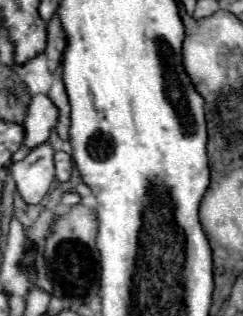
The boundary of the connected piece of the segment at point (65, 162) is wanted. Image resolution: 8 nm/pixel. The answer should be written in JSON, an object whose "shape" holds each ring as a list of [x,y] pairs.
{"shape":[[[55,152],[55,178],[59,182],[67,182],[71,176],[71,156],[65,152]]]}

